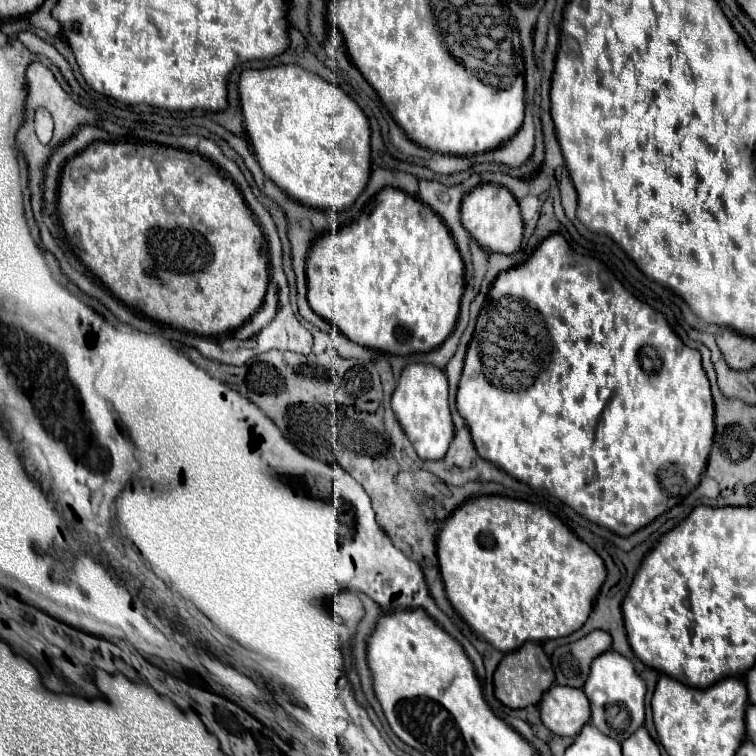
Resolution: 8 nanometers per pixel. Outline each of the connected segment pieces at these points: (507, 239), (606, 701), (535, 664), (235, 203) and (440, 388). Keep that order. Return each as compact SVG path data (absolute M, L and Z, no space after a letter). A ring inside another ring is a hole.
M481 183L471 193L463 197L461 203L461 219L463 227L469 235L491 253L515 253L523 239L523 219L519 213L519 205L509 189L493 183Z
M615 651L597 655L591 663L583 691L591 703L591 723L615 741L633 735L645 721L645 681L635 673L633 663Z
M529 641L523 647L515 649L513 653L507 653L501 659L499 667L495 669L493 685L495 685L495 697L511 709L537 705L541 701L543 689L549 689L553 685L553 669L551 669L549 657L545 655L543 647L539 643Z
M95 141L85 151L77 153L75 157L71 157L65 163L65 167L61 171L59 191L57 191L57 211L59 211L63 231L67 235L67 241L71 245L71 249L75 251L75 255L83 261L83 265L89 271L93 271L101 279L101 283L119 301L127 303L129 307L133 307L135 311L139 311L141 315L145 315L153 321L161 321L161 323L173 325L177 329L195 333L195 335L213 337L213 335L221 335L221 333L227 333L227 331L233 331L233 329L241 327L259 309L259 305L265 297L269 273L267 273L267 257L263 253L265 237L261 233L261 227L253 219L245 199L241 197L241 191L235 189L233 181L225 173L221 173L221 169L217 169L211 161L203 159L197 153L189 153L189 151L173 149L173 147L163 147L163 145L153 145L153 143L131 145L131 143ZM75 235L79 237L83 255L79 255L79 249L75 249Z
M427 363L407 365L391 395L391 409L421 459L445 457L453 439L453 421L447 403L447 375L441 369Z

